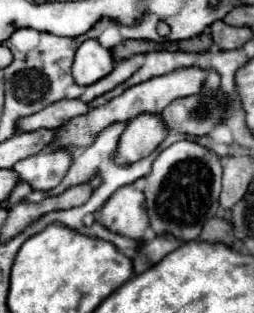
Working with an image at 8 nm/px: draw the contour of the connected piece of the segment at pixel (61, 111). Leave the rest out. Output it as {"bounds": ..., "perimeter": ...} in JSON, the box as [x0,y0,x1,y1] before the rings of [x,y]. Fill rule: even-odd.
{"bounds":[17,100,89,132],"perimeter":[[[59,100],[49,104],[47,108],[43,108],[41,112],[35,112],[31,116],[19,118],[17,120],[17,132],[33,132],[39,128],[59,128],[63,122],[67,122],[69,118],[81,116],[89,110],[89,106],[81,100]]]}

